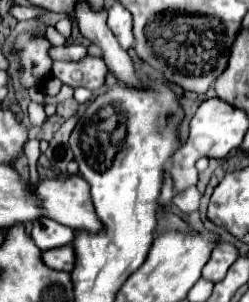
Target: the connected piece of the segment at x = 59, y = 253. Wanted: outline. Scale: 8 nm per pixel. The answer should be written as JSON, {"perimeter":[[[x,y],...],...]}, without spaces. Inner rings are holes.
{"perimeter":[[[70,245],[56,247],[56,249],[46,249],[46,251],[42,251],[42,261],[50,269],[68,271],[70,267],[74,267],[74,251],[72,251]]]}

